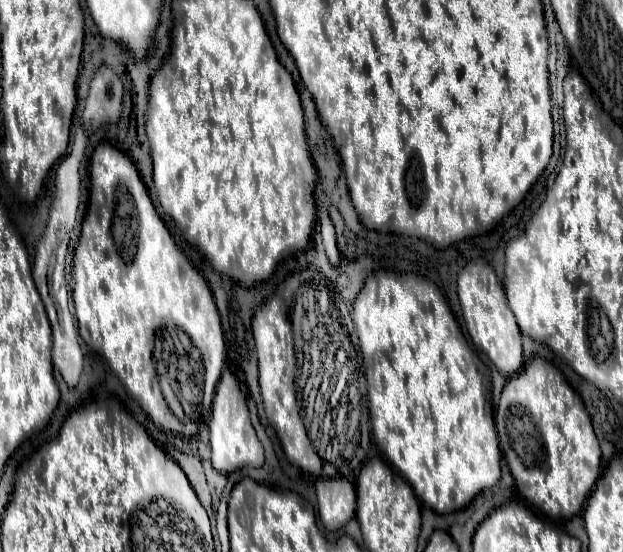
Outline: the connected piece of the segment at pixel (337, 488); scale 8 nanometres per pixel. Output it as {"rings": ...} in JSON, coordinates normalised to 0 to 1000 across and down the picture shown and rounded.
{"rings":[[[507,870],[510,931],[523,960],[536,964],[549,957],[571,928],[571,888],[552,870]]]}

